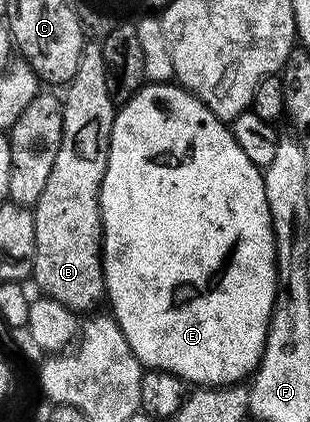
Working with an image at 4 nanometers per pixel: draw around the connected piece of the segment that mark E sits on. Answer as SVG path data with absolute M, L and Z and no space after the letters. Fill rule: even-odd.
M147 83L140 87L136 95L128 103L122 104L116 110L115 124L111 130L111 152L107 158L107 172L103 178L103 187L99 190L99 205L103 212L103 281L105 284L105 295L111 299L113 318L118 323L121 333L125 333L125 341L129 341L129 349L138 357L144 368L154 369L156 371L167 371L171 375L188 384L201 383L197 385L206 385L208 388L217 388L224 385L235 385L240 382L243 371L250 372L253 367L253 360L260 360L263 355L263 346L266 344L267 331L271 328L271 315L275 312L275 297L279 290L279 272L275 262L275 234L271 228L271 214L269 213L269 201L265 197L265 185L263 184L263 171L241 153L241 145L231 136L230 126L224 120L219 119L212 111L190 91L170 83Z

